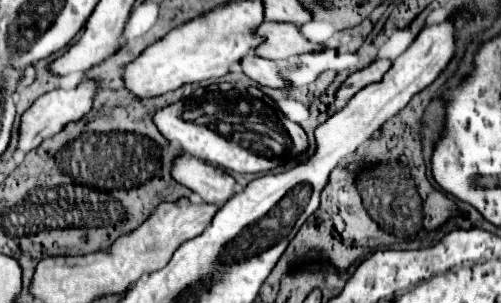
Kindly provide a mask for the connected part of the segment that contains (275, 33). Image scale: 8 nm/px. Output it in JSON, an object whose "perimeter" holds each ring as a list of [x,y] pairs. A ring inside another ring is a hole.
{"perimeter":[[[262,22],[262,24],[256,28],[256,36],[262,36],[264,42],[254,48],[254,54],[260,56],[260,58],[268,58],[268,60],[288,60],[290,56],[300,56],[300,54],[306,54],[306,52],[322,50],[320,44],[314,44],[314,42],[306,40],[306,38],[298,32],[298,26],[286,24],[286,22]]]}

